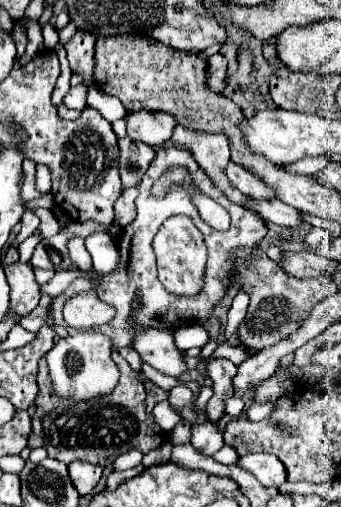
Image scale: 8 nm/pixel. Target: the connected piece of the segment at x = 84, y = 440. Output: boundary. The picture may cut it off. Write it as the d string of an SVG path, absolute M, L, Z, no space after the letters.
M112 351L112 359L120 369L120 383L114 397L106 395L102 399L92 399L88 403L72 403L68 399L56 399L50 391L46 361L40 361L38 373L38 397L36 397L36 417L32 419L32 435L28 447L44 447L52 459L72 463L76 459L94 463L98 467L110 467L114 459L130 449L138 449L146 455L148 451L160 449L166 433L156 427L150 407L146 403L148 391L142 373L134 371L118 351Z

